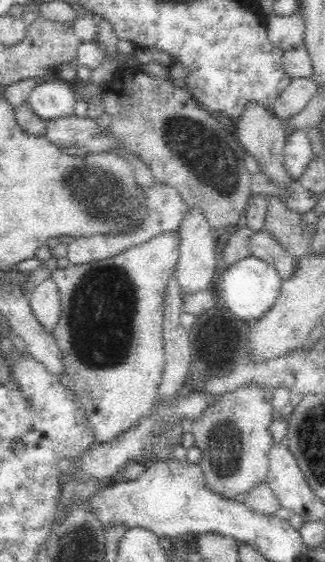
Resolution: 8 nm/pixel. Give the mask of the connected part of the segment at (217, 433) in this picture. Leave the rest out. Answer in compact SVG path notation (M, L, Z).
M249 386L222 395L218 404L213 404L195 423L192 423L194 445L199 448L201 457L199 468L203 472L204 486L210 492L225 500L243 499L257 484L266 481L268 474L268 453L272 445L268 428L272 423L270 395L272 390Z

